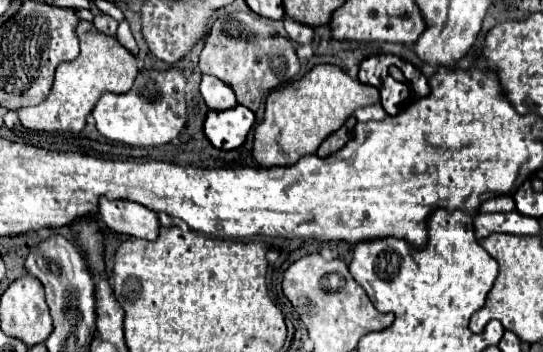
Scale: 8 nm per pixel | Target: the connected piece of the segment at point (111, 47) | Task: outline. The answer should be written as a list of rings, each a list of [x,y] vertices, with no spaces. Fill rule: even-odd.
[[[83,20],[77,26],[77,36],[81,42],[81,54],[75,60],[57,66],[55,84],[49,98],[41,102],[41,106],[27,106],[17,112],[25,128],[47,132],[81,132],[85,128],[87,114],[93,110],[101,94],[123,94],[131,90],[133,80],[139,74],[137,58],[125,46],[121,46],[117,38],[99,32],[93,22]]]

